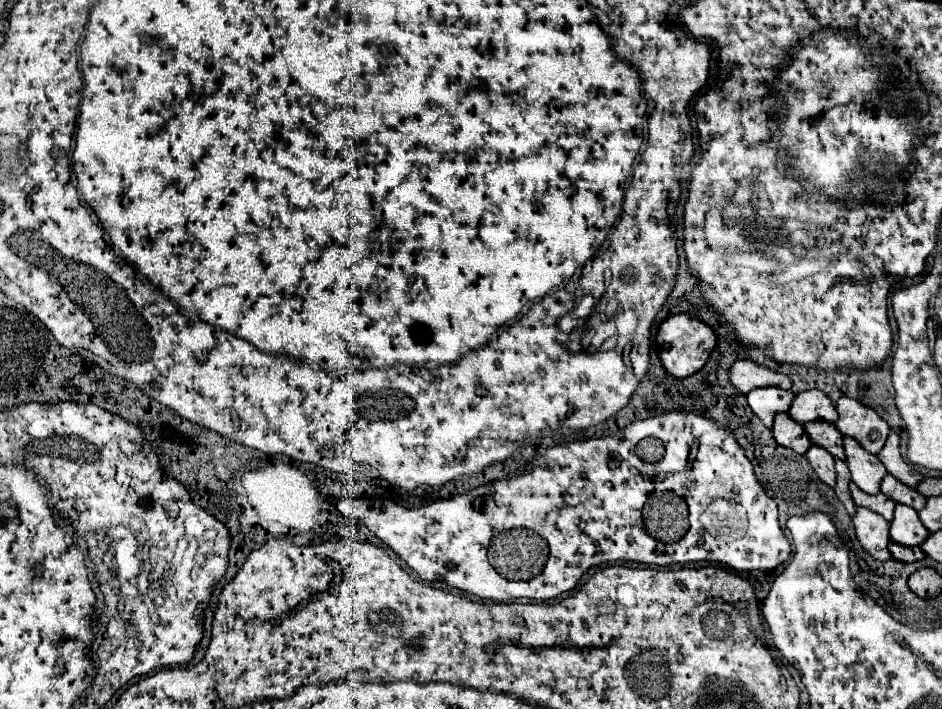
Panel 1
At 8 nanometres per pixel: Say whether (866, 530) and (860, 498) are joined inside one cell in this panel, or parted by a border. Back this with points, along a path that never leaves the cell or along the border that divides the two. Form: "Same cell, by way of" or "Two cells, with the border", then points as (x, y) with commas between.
Two cells, with the border (856, 507), (869, 508), (869, 510), (880, 514), (890, 523)

